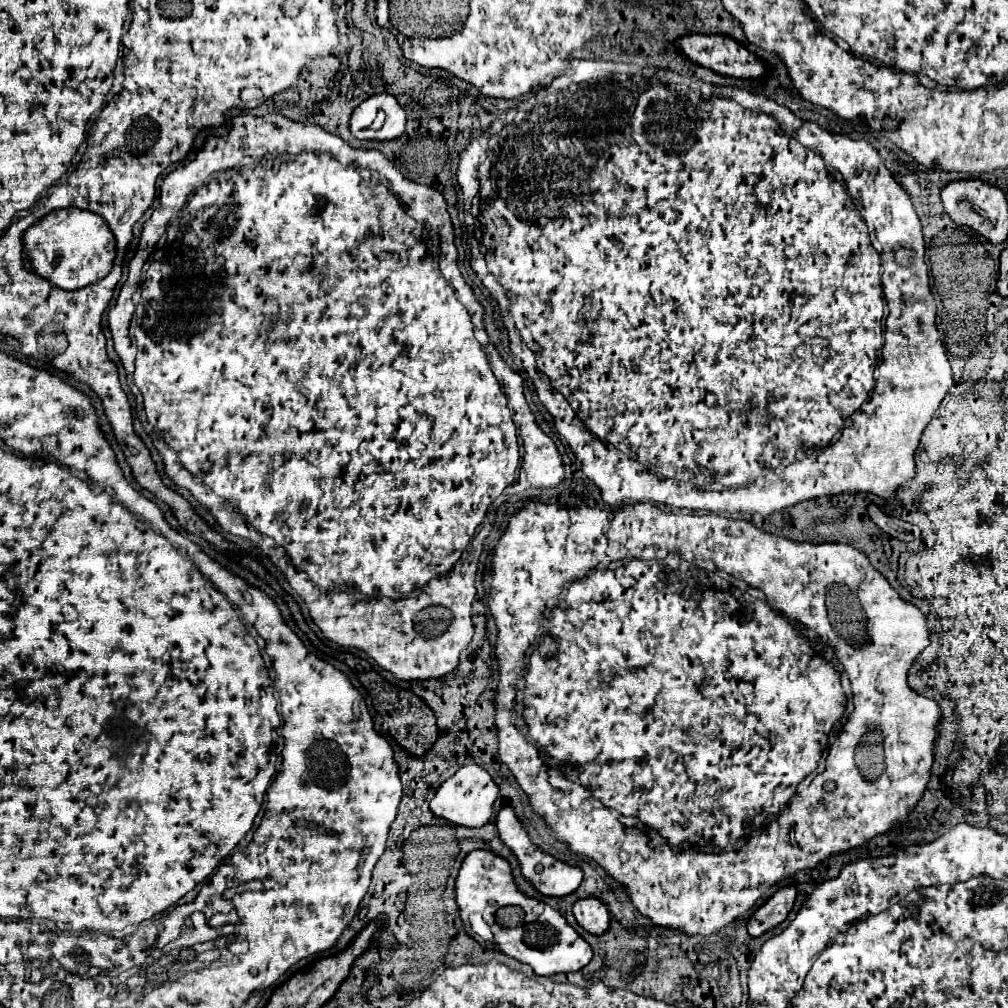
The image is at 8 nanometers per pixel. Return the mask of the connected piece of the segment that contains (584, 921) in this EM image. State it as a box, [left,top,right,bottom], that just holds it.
[573,897,609,935]

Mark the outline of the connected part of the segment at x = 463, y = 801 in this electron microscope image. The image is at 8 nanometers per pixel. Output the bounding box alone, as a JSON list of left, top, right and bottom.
[429,765,499,829]

